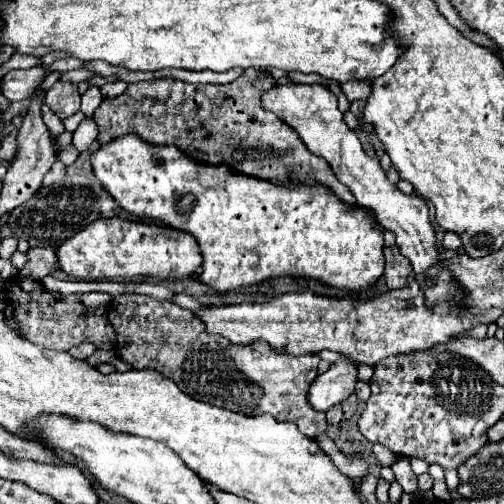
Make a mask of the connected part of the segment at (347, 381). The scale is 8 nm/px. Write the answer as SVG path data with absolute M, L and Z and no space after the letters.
M339 360L331 364L325 374L309 386L309 404L319 412L327 412L335 404L349 398L357 382L357 364L353 360Z

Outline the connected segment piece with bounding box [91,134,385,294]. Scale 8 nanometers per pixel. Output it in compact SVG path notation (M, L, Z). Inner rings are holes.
M133 134L103 144L93 152L91 164L95 176L123 210L139 218L161 220L197 238L203 254L199 282L219 294L237 292L277 276L309 278L337 290L365 292L371 290L383 274L383 232L377 228L373 216L365 208L341 204L329 188L269 184L259 178L235 174L225 166L193 162L175 146L151 146Z

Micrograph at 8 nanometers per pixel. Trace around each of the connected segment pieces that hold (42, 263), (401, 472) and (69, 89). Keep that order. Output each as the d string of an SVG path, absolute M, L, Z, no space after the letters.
M29 248L27 256L29 256L29 262L19 272L19 276L43 280L47 274L51 274L57 268L55 248Z
M399 458L391 468L395 472L397 482L403 486L403 490L407 494L417 494L417 476L411 472L409 458Z
M57 80L57 82L47 90L45 102L47 102L47 106L49 106L61 120L73 116L75 112L79 112L79 106L81 106L81 96L79 96L77 84Z

